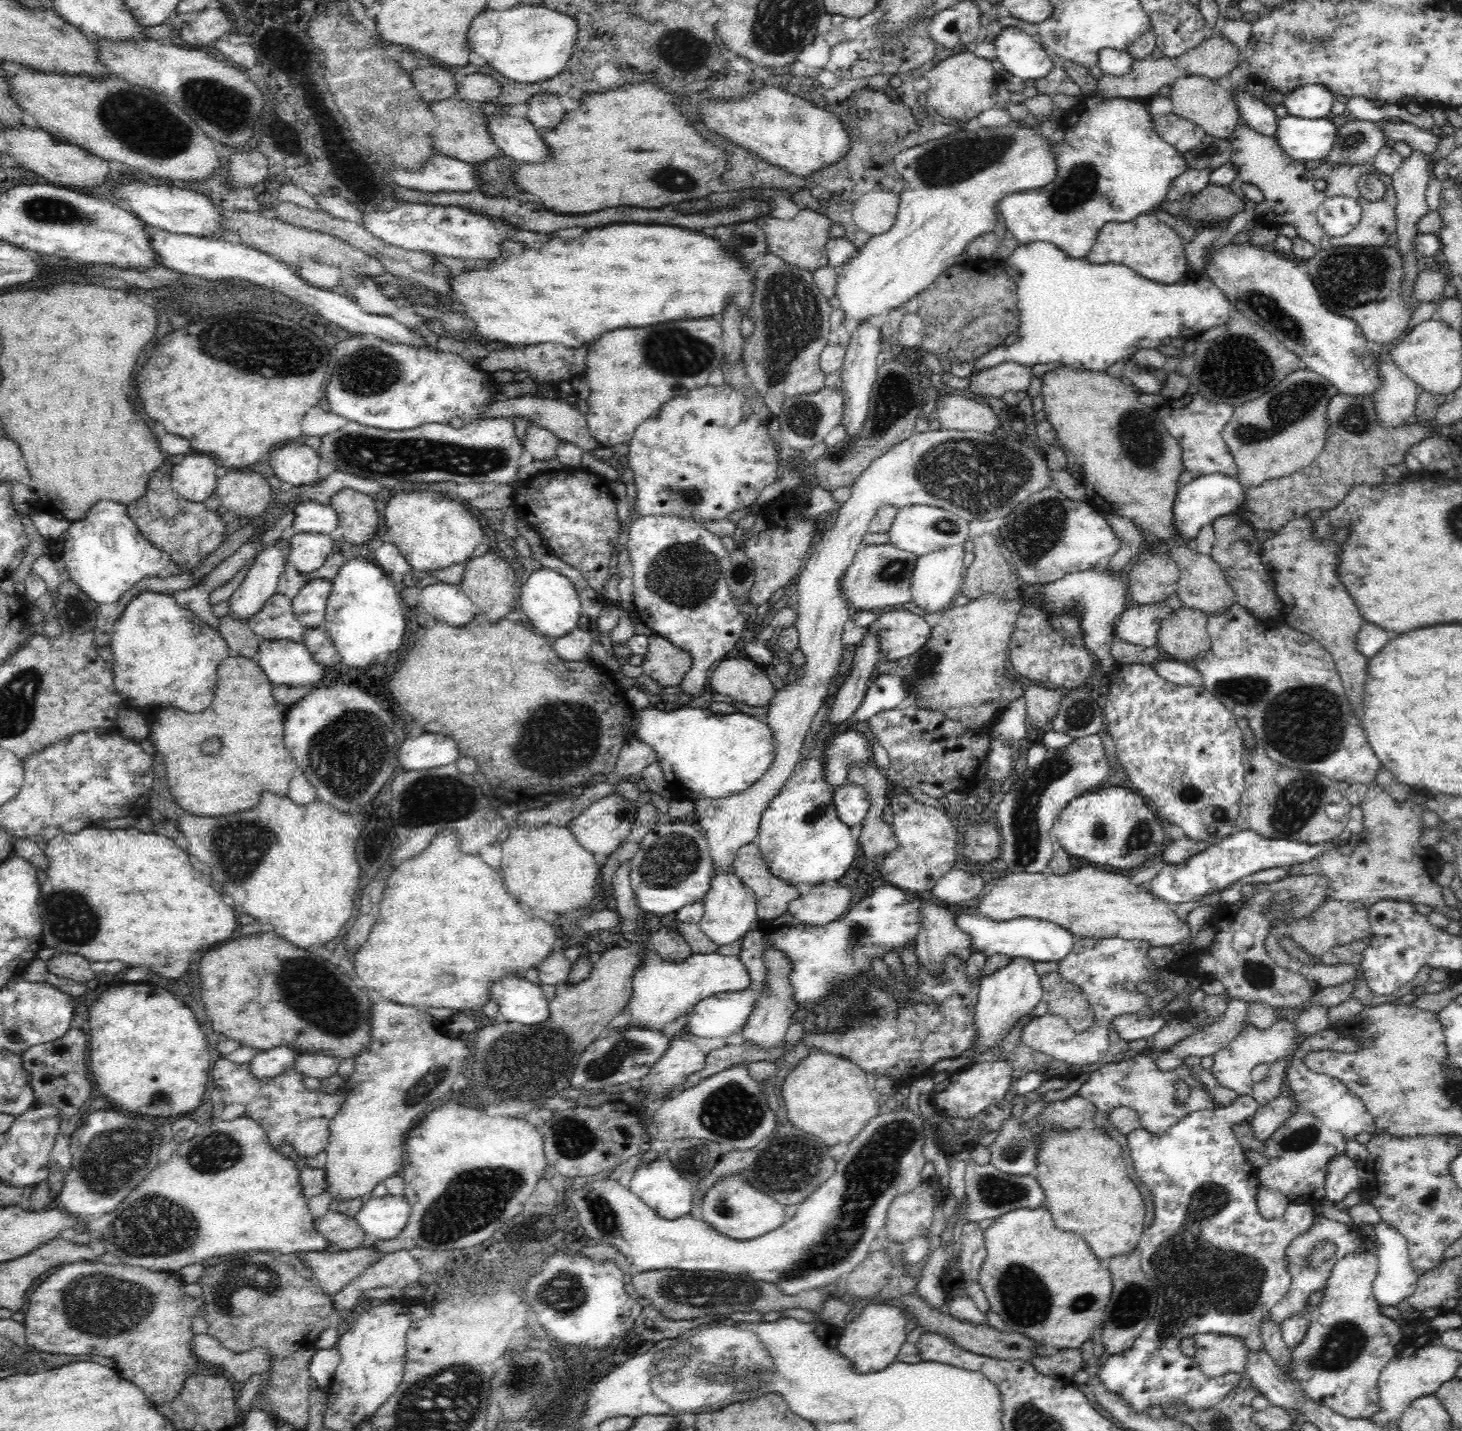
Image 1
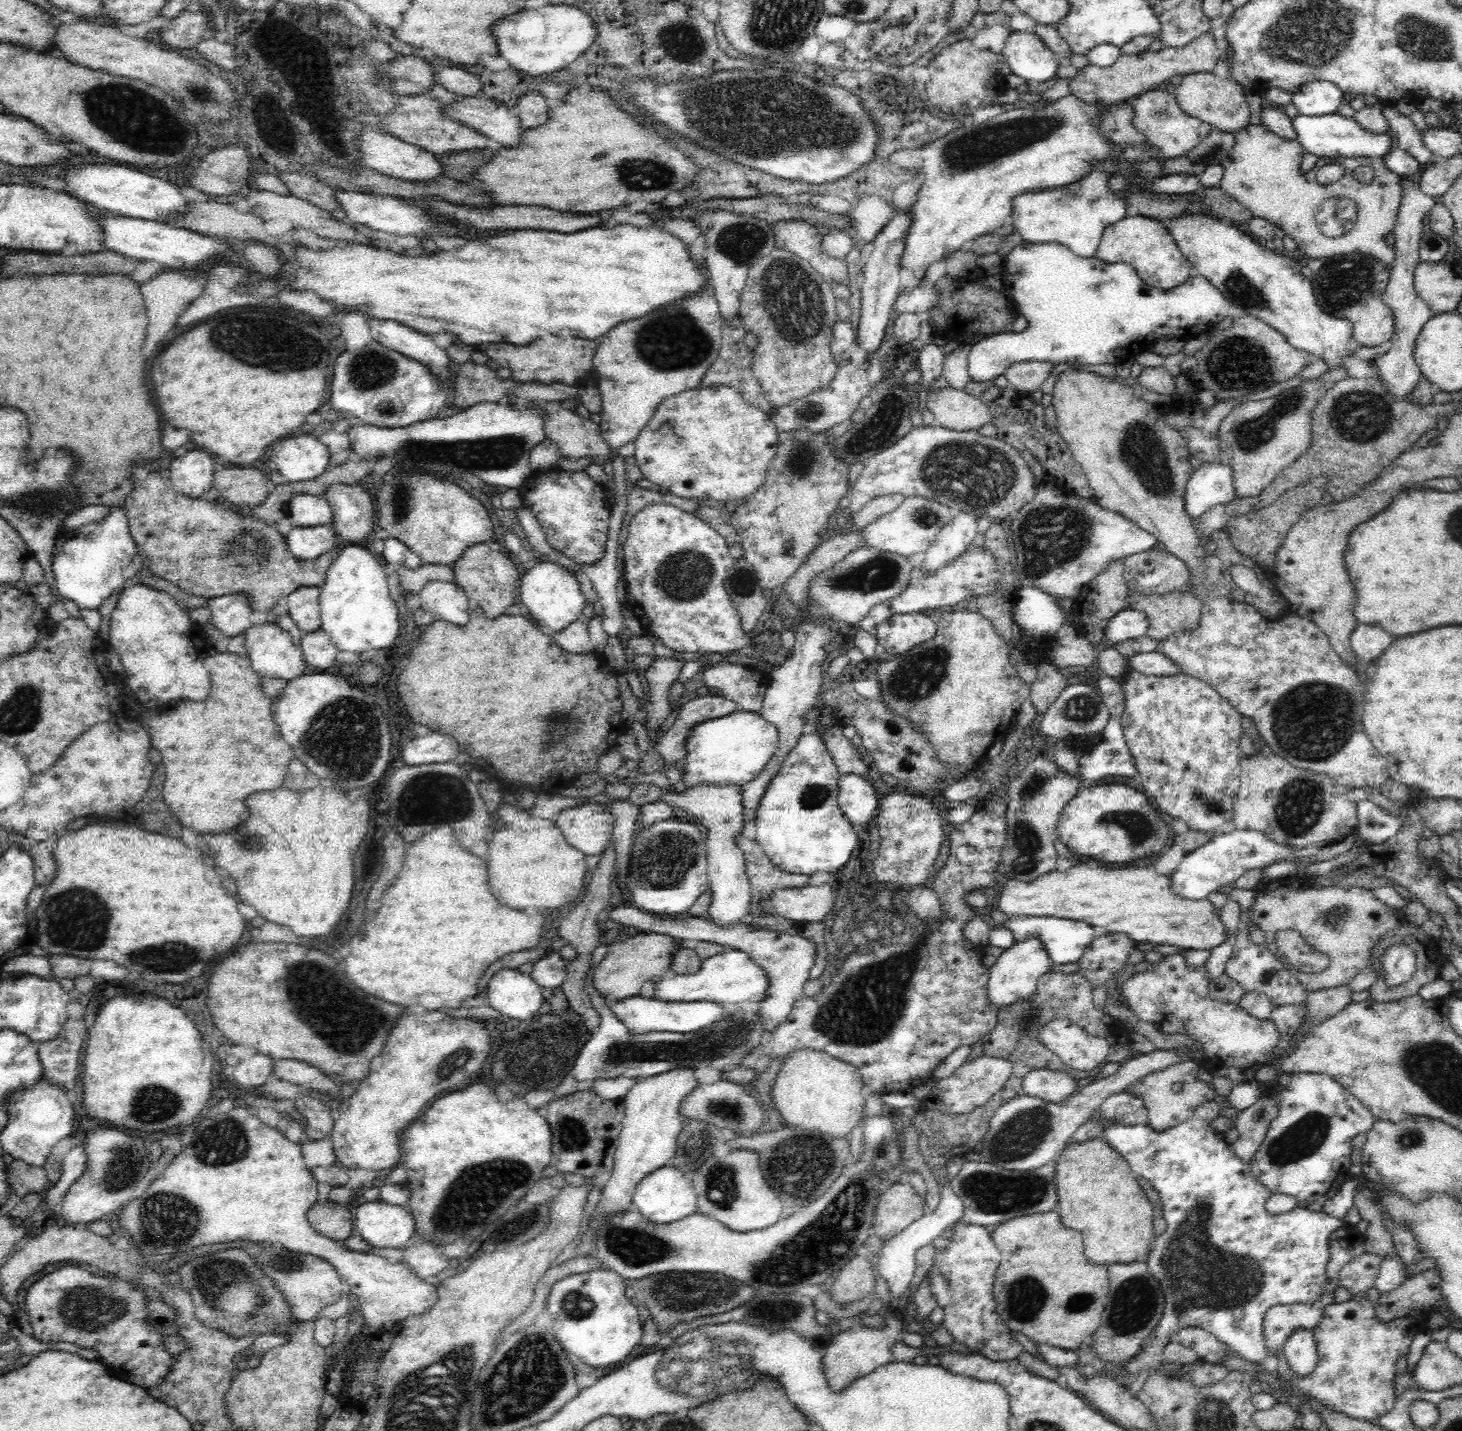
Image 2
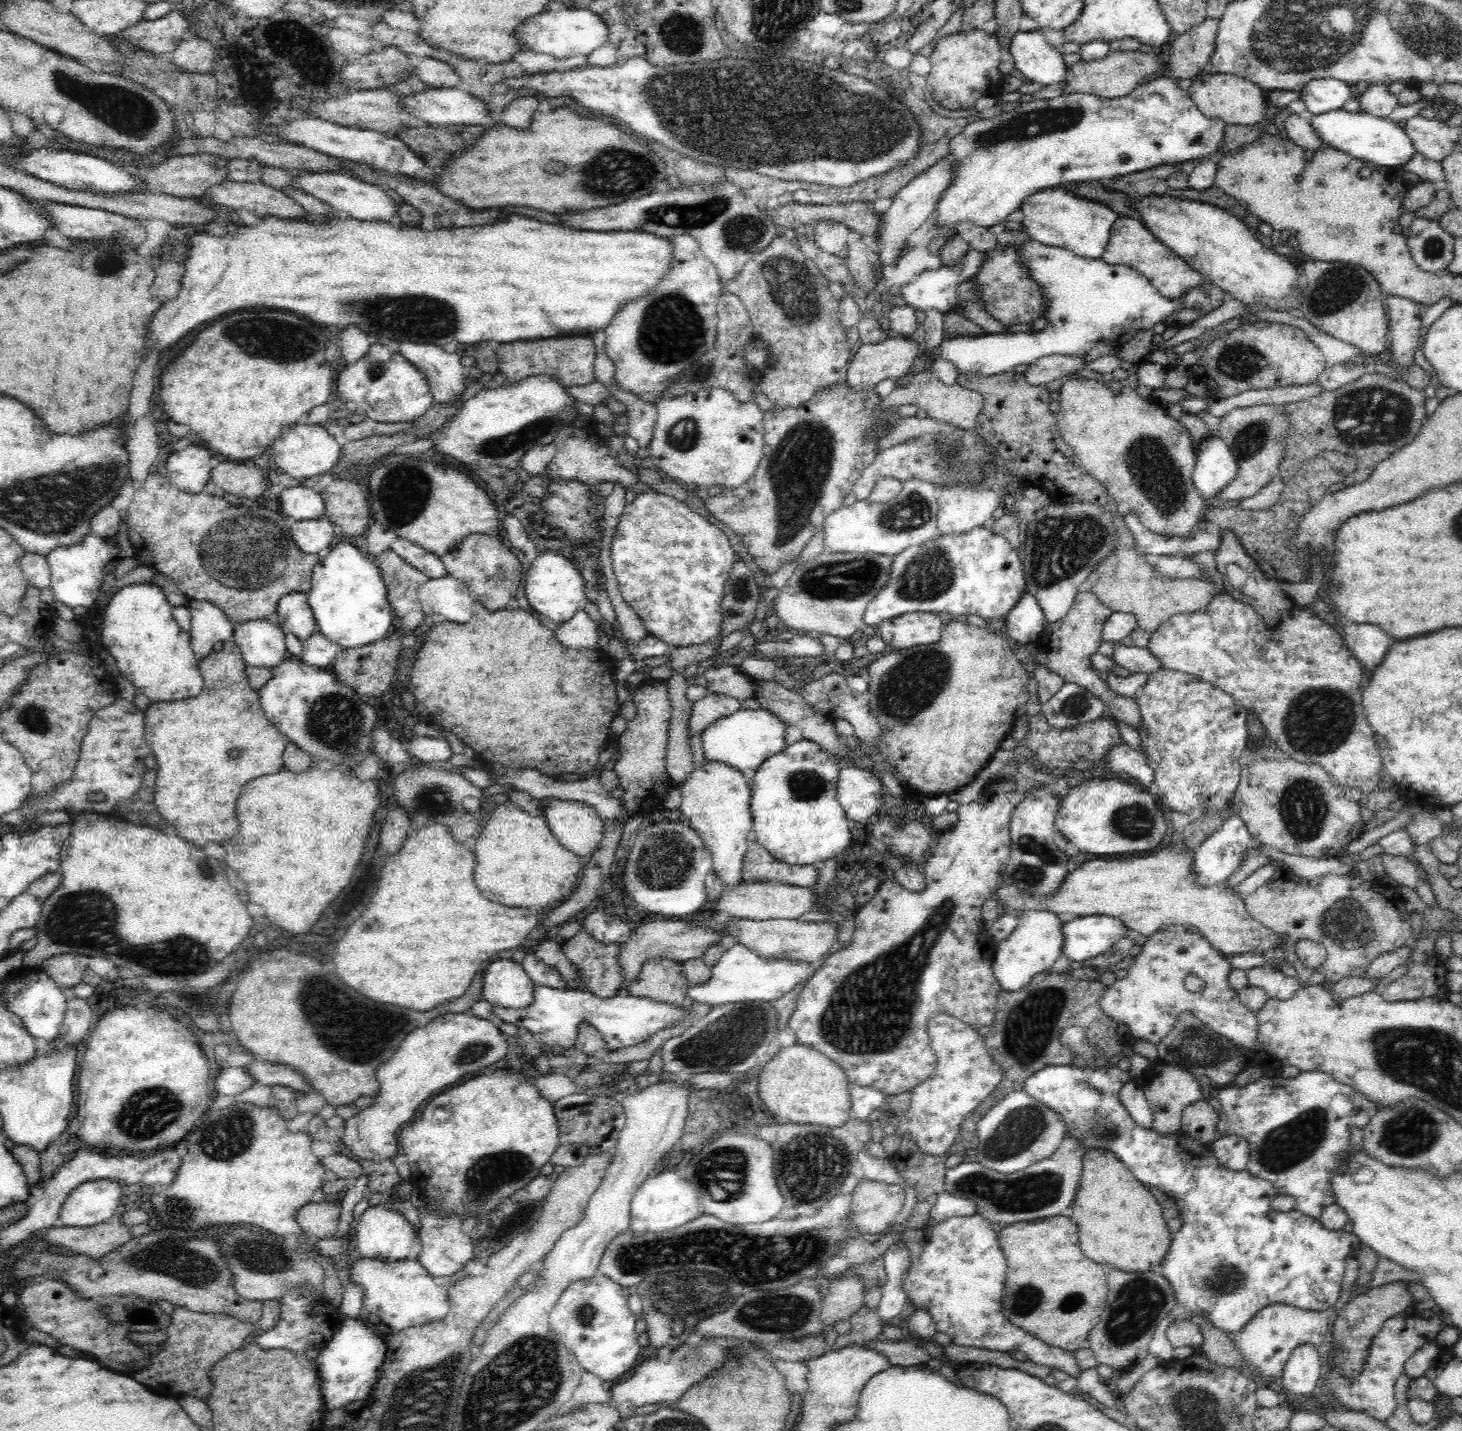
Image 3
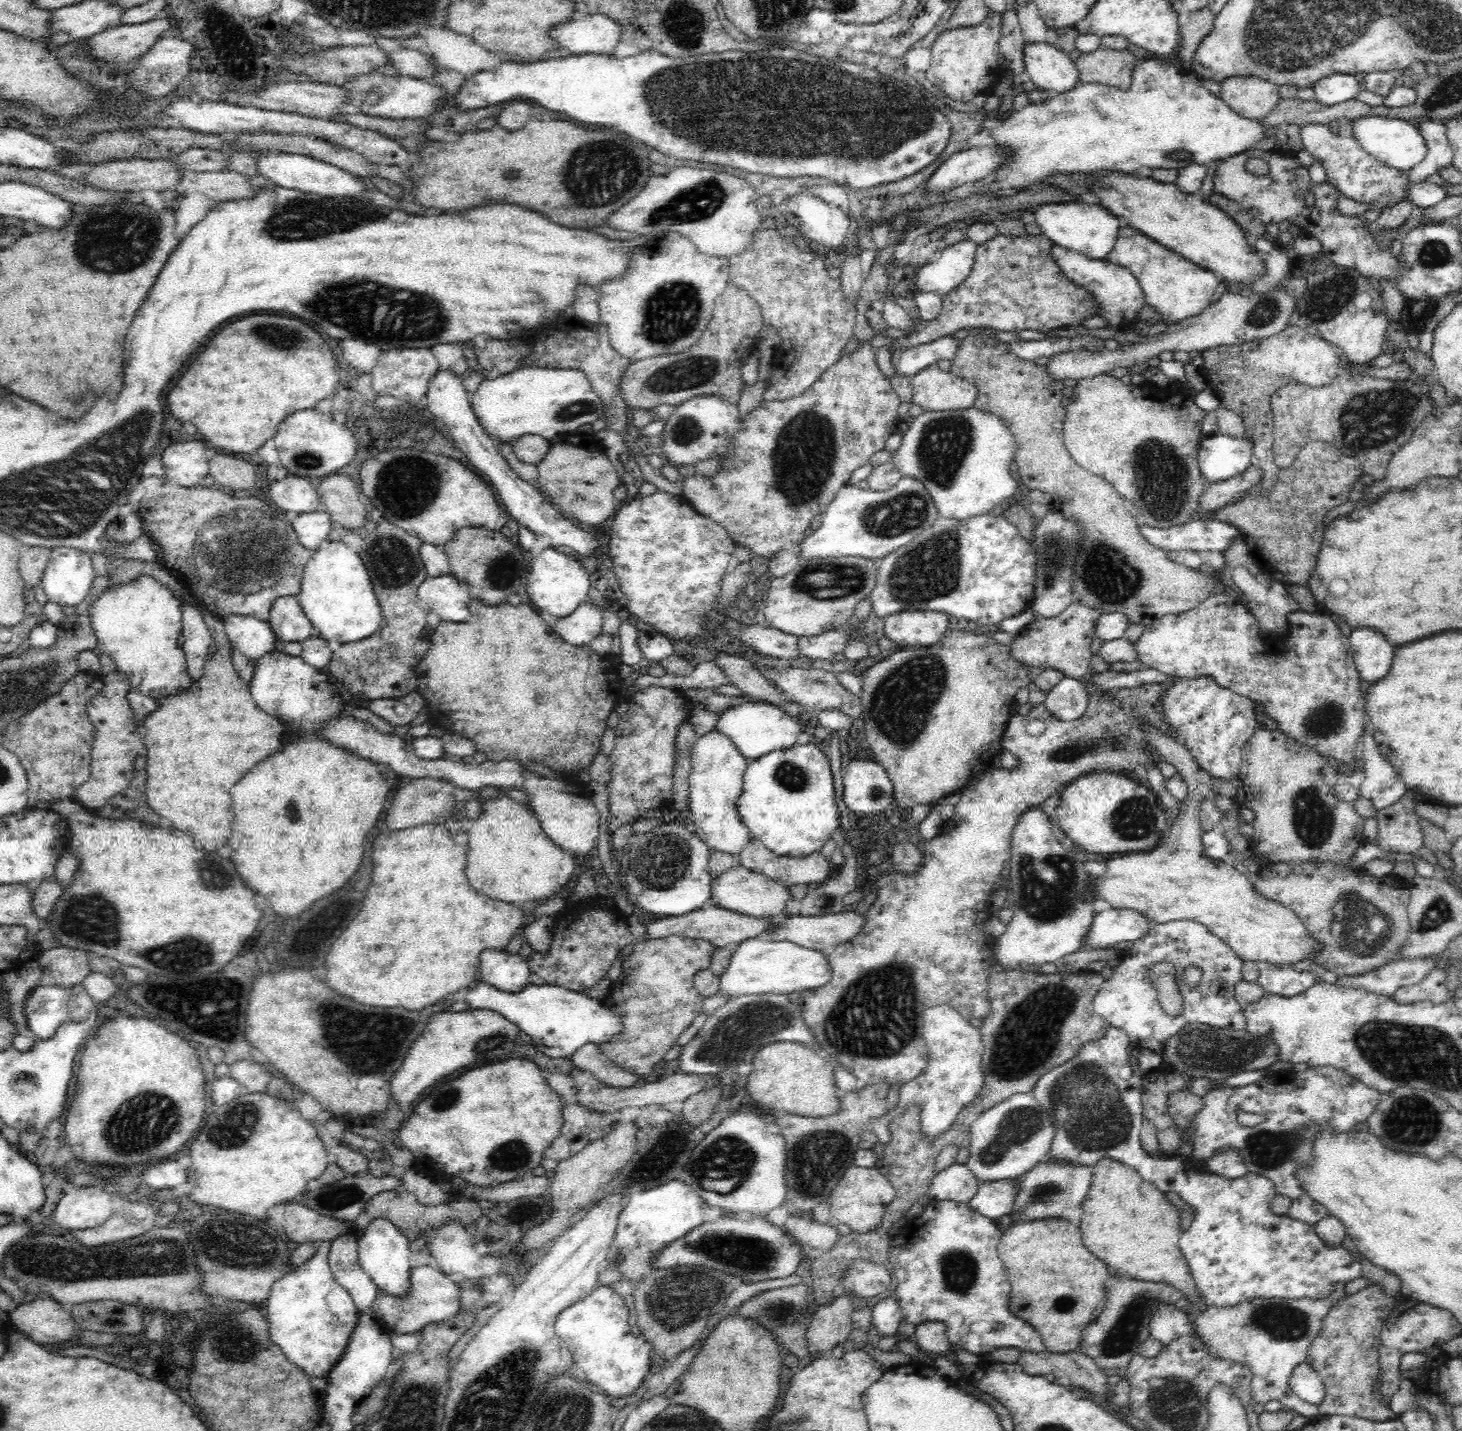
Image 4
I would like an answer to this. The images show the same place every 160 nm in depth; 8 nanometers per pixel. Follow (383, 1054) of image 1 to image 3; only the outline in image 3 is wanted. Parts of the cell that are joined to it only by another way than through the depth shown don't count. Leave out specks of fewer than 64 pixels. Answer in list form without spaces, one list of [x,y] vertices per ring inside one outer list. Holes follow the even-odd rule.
[[[446,1013],[438,1016],[424,1028],[404,1038],[404,1044],[396,1050],[392,1060],[386,1060],[376,1068],[378,1092],[373,1102],[343,1121],[335,1141],[337,1147],[345,1146],[357,1158],[381,1161],[397,1154],[396,1132],[407,1125],[423,1100],[464,1078],[480,1068],[486,1068],[506,1056],[508,1044],[500,1030],[492,1022],[472,1013]]]

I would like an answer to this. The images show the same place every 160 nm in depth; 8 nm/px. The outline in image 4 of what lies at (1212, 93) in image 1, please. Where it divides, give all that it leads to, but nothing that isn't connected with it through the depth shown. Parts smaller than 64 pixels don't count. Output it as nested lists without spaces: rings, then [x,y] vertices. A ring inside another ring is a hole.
[[[1252,76],[1232,77],[1219,85],[1218,98],[1248,119],[1264,118],[1280,100],[1279,86]]]

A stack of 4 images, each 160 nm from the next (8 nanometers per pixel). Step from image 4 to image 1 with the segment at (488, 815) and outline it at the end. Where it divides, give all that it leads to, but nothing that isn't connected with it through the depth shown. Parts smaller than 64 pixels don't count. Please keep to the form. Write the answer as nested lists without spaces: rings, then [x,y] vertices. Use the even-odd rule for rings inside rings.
[[[511,824],[504,833],[501,849],[508,894],[532,908],[567,913],[570,908],[586,910],[598,894],[602,866],[591,852],[580,846],[569,827],[542,825],[530,829]]]

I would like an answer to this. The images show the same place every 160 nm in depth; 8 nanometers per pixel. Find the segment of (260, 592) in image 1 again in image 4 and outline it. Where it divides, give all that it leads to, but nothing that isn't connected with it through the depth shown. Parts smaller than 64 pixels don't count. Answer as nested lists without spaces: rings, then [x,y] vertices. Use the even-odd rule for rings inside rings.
[[[183,604],[181,620],[185,638],[182,647],[187,662],[186,671],[195,682],[202,676],[213,638],[198,605]]]

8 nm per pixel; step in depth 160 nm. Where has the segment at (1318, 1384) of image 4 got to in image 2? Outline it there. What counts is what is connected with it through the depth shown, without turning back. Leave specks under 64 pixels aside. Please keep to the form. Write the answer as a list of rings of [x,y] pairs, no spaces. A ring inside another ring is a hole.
[[[1296,1328],[1284,1342],[1283,1354],[1290,1368],[1300,1379],[1306,1381],[1316,1362],[1316,1343],[1313,1332],[1307,1328]]]

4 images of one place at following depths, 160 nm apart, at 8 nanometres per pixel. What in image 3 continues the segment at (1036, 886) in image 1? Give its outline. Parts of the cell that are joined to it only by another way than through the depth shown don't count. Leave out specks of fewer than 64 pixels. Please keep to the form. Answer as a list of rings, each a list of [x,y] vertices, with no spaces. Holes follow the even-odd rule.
[[[1172,848],[1160,850],[1146,858],[1132,858],[1128,862],[1086,862],[1068,872],[1052,896],[1034,897],[1016,885],[1000,887],[996,896],[1012,913],[1044,910],[1062,918],[1110,916],[1121,920],[1128,930],[1136,931],[1146,938],[1170,926],[1188,926],[1189,929],[1197,930],[1223,954],[1264,952],[1270,950],[1270,946],[1285,942],[1281,942],[1275,932],[1254,921],[1245,910],[1242,900],[1226,884],[1200,887],[1196,883],[1195,872],[1192,872],[1192,856],[1184,856],[1182,850]]]

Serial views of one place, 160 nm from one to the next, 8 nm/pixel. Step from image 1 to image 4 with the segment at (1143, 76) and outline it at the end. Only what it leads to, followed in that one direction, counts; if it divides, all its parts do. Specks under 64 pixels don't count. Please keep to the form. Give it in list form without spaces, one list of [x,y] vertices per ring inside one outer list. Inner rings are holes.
[[[1102,47],[1093,53],[1082,54],[1075,61],[1080,84],[1106,84],[1128,92],[1132,86],[1136,57],[1128,49],[1114,50]]]

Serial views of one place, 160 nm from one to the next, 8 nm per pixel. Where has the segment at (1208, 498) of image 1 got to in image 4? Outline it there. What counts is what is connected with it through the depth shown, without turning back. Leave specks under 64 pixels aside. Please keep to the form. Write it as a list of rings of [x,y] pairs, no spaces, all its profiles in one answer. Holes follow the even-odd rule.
[[[1214,433],[1201,440],[1197,462],[1207,485],[1226,482],[1251,466],[1254,446],[1246,439]]]

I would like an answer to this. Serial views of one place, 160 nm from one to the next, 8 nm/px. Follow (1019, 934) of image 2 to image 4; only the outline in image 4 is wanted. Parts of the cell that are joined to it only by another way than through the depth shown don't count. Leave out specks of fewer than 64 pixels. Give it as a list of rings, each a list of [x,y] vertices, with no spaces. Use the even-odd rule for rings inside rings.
[[[1100,903],[1082,950],[1106,950],[1122,942],[1134,943],[1149,932],[1149,922],[1135,910],[1111,908]]]

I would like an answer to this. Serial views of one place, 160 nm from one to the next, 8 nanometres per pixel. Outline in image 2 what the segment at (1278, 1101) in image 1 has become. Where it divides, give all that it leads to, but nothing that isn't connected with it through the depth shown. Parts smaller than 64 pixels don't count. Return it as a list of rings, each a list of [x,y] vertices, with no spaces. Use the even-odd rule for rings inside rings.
[[[1275,1096],[1264,1097],[1243,1110],[1235,1120],[1238,1140],[1231,1145],[1233,1154],[1243,1162],[1250,1162],[1265,1139],[1269,1124],[1278,1116],[1279,1102]]]

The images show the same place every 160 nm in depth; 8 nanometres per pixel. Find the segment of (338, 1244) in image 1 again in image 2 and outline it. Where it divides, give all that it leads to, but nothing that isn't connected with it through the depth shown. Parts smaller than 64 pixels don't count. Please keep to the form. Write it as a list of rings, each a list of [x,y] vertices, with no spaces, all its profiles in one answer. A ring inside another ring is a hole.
[[[328,1201],[314,1203],[307,1214],[309,1223],[318,1233],[343,1243],[356,1233],[353,1226],[352,1208]]]

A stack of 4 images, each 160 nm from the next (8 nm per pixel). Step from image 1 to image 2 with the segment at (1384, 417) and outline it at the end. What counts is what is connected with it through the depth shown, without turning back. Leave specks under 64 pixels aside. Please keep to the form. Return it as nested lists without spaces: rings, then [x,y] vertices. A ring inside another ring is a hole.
[[[1419,173],[1403,176],[1400,180],[1402,196],[1400,196],[1398,212],[1396,212],[1395,228],[1392,230],[1395,239],[1393,246],[1395,250],[1394,263],[1390,265],[1389,281],[1383,294],[1383,302],[1389,306],[1393,312],[1393,318],[1395,318],[1395,331],[1390,339],[1392,347],[1373,361],[1377,376],[1384,384],[1384,388],[1387,388],[1388,392],[1396,397],[1410,395],[1417,388],[1420,369],[1414,363],[1412,346],[1414,346],[1414,340],[1416,340],[1420,328],[1434,315],[1431,308],[1417,295],[1414,286],[1414,271],[1418,263],[1421,262],[1419,242],[1421,234],[1426,228],[1423,222],[1424,217],[1435,205],[1432,197],[1421,191],[1418,176]]]

